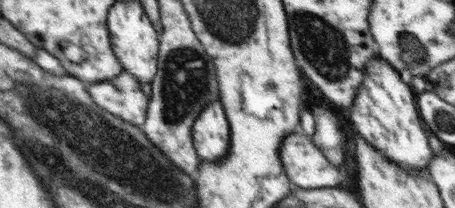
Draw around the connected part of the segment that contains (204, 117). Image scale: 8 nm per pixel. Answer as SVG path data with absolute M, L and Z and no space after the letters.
M220 100L204 106L195 119L191 135L200 163L217 163L229 151L229 124Z

